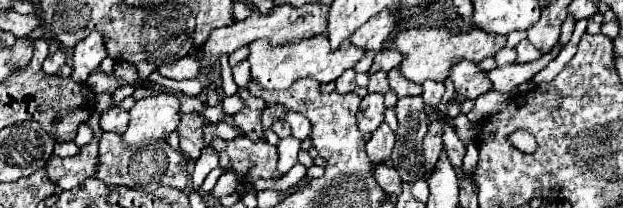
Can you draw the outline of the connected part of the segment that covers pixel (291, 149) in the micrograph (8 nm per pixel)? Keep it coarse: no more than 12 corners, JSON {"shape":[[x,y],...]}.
{"shape":[[293,136],[277,144],[277,169],[286,174],[297,162],[301,142]]}

